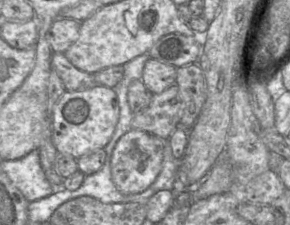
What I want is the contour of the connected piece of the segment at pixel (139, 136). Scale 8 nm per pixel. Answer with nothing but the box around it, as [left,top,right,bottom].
[111,129,164,195]

